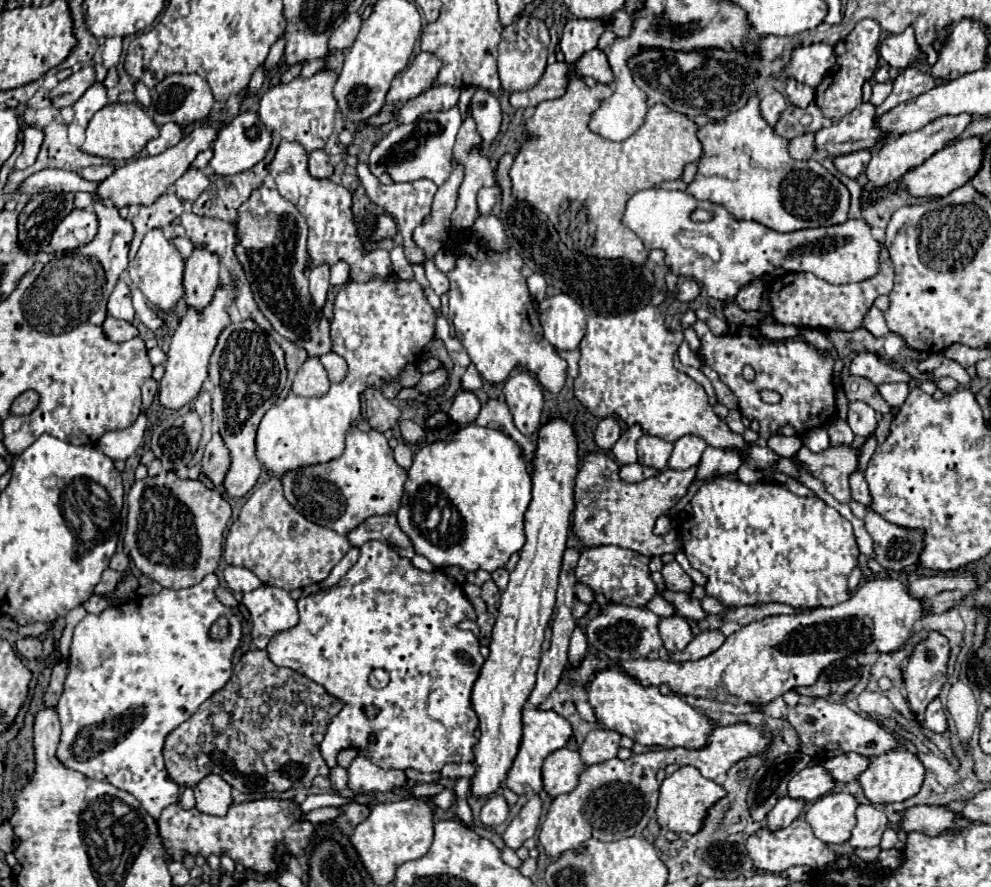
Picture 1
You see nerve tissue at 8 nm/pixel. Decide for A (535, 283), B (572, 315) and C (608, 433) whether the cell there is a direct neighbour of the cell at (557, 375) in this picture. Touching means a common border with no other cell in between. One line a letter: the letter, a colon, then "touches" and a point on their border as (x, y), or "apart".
A: touches (529, 293)
B: touches (542, 329)
C: apart

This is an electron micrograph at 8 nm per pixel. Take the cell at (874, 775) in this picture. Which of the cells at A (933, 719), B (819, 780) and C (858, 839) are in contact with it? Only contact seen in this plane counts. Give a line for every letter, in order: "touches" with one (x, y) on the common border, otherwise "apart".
A: apart
B: apart
C: touches (874, 804)

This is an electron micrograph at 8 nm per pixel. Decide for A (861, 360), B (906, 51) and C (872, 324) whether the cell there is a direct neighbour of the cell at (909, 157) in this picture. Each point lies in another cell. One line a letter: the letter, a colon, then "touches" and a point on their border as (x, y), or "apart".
A: apart
B: apart
C: apart

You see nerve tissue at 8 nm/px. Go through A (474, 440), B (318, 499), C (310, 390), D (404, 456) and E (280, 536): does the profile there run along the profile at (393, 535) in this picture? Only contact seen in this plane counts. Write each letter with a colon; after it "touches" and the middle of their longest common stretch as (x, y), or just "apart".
A: touches (412, 544)
B: touches (367, 519)
C: apart
D: apart
E: touches (348, 540)

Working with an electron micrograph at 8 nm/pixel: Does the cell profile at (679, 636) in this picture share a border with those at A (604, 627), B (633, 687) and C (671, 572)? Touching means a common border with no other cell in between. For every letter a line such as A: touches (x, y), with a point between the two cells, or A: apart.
A: touches (659, 634)
B: apart
C: apart

